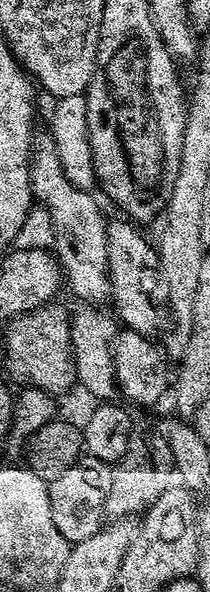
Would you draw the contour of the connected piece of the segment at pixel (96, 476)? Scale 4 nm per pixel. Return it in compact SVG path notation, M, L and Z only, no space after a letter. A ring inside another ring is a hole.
M81 454L68 469L62 471L58 478L48 482L50 514L54 517L54 526L58 526L58 534L62 534L62 538L66 538L69 544L82 542L100 531L106 516L104 503L106 494L110 490L111 477L111 464Z

